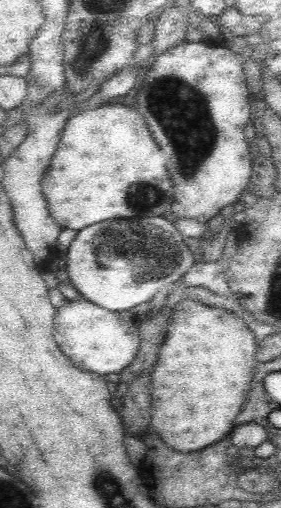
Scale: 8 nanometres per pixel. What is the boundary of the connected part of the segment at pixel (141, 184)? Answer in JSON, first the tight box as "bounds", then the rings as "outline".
{"bounds":[42,105,174,231],"outline":[[[106,105],[94,109],[74,111],[50,161],[44,179],[42,192],[48,199],[50,213],[62,227],[80,231],[92,223],[114,219],[114,217],[134,217],[134,215],[166,216],[174,203],[174,180],[168,175],[166,158],[158,143],[154,141],[144,116],[126,105]]]}

